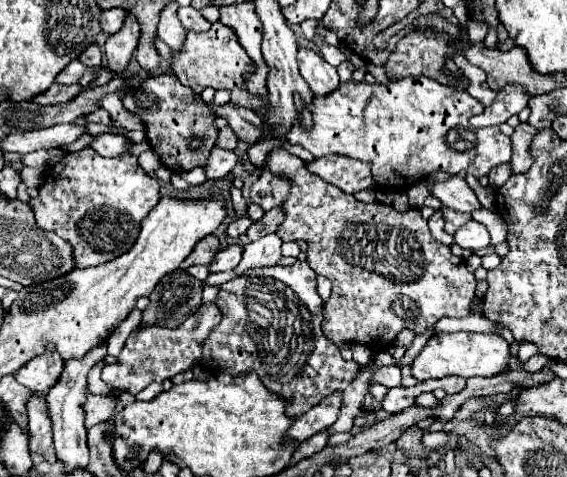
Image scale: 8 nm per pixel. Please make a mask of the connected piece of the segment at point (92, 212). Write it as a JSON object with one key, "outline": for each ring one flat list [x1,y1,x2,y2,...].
{"outline":[[91,148,65,154,61,162,45,172,45,180,39,186,39,196,31,200,37,224,43,230,51,230,73,246,73,256,77,268,99,266,111,262,113,258,125,254,137,240,141,220,157,206,159,202,159,180,147,176,137,164,137,158,131,154,121,154,115,158,103,158]]}

